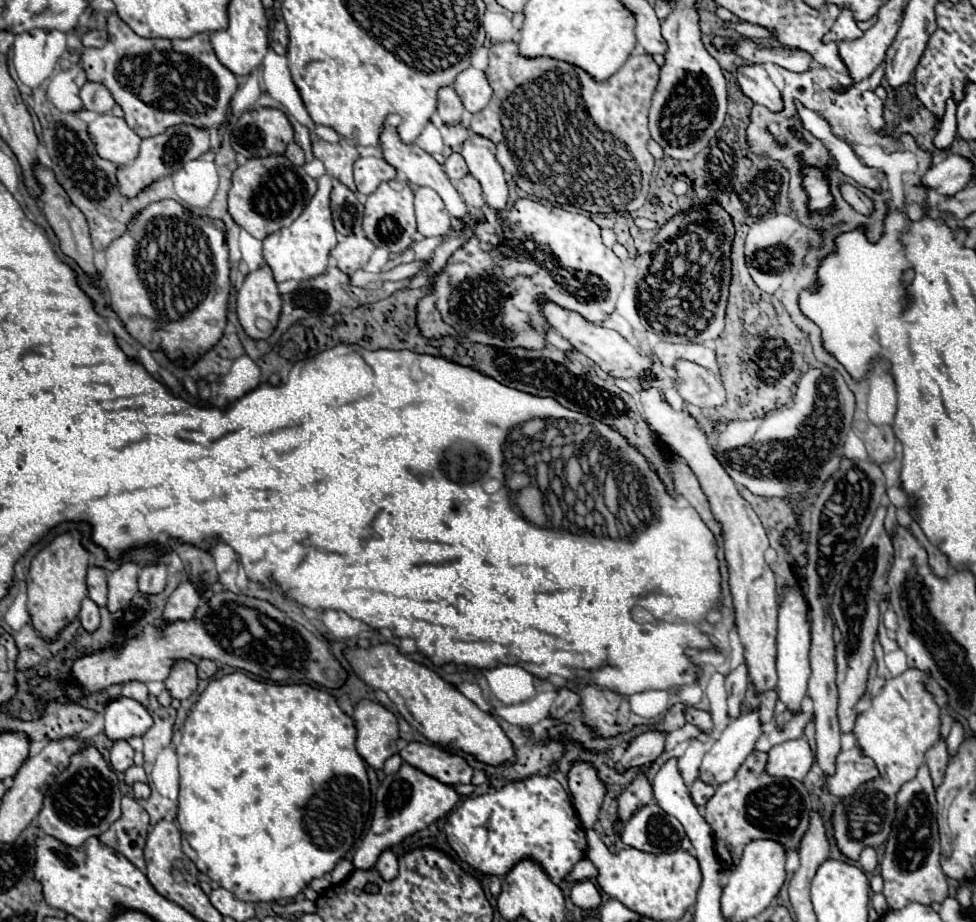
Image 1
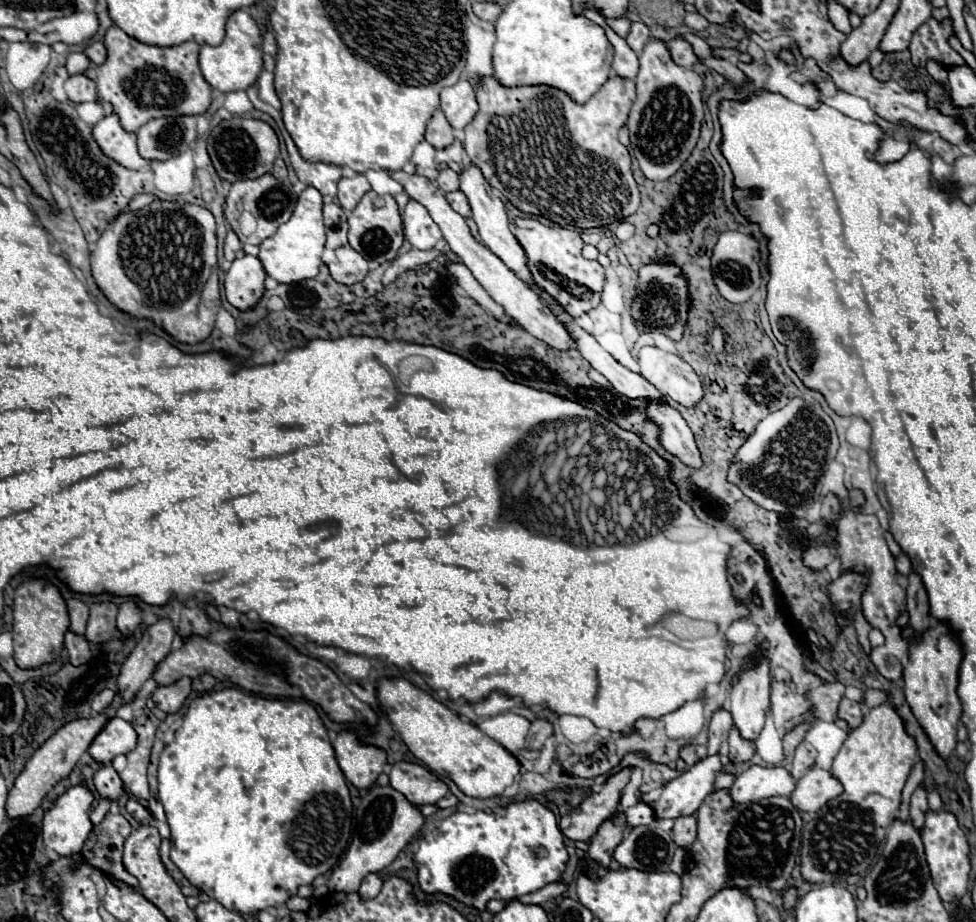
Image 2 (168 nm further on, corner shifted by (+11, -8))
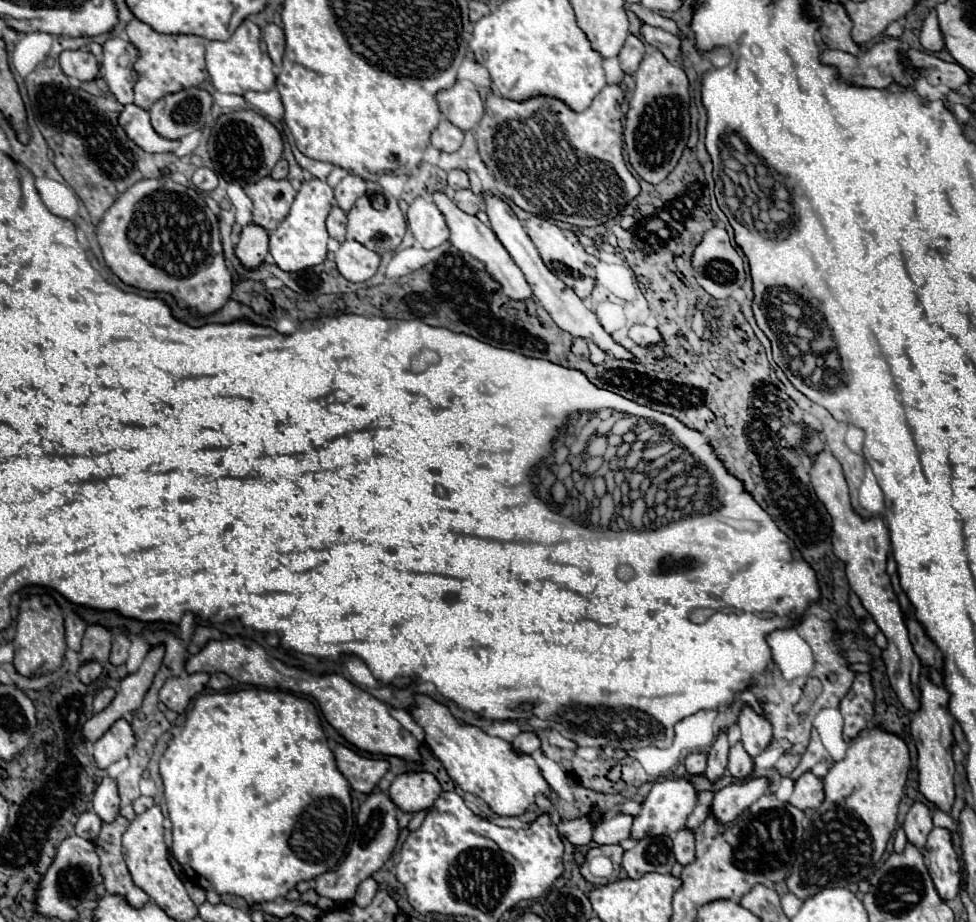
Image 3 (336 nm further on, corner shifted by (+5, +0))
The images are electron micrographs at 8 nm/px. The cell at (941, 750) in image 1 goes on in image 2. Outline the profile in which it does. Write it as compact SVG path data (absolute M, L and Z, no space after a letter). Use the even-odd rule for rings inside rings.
M919 786L911 796L911 824L917 828L917 832L923 830L927 814L927 792L923 786Z

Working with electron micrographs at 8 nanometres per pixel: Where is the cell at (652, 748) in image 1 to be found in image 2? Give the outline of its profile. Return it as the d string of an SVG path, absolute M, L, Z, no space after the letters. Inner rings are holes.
M625 768L603 784L601 792L589 794L577 808L573 808L569 814L561 816L559 828L565 838L577 842L587 842L597 832L597 828L617 812L619 806L619 792L627 784L631 776L631 768Z

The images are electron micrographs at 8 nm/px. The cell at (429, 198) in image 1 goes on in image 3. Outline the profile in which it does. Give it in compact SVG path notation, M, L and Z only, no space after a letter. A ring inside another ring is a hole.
M417 198L407 210L407 224L423 248L437 248L449 240L443 214L429 198Z

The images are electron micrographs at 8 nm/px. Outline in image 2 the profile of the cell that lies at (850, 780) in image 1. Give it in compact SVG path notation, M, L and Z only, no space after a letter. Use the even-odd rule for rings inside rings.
M811 768L803 778L797 780L795 790L789 794L789 800L799 812L817 812L825 802L841 794L841 784L833 774L821 768Z

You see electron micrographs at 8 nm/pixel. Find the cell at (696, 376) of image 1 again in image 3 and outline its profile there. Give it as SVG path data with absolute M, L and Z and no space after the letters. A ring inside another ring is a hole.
M633 326L633 328L629 330L629 338L631 338L635 344L639 344L641 348L651 348L651 346L657 346L657 348L661 348L661 350L667 348L667 344L665 344L665 340L661 338L661 334L659 334L657 328Z

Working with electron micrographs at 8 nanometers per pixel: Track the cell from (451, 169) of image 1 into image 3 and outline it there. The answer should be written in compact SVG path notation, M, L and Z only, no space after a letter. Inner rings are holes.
M451 170L451 172L449 172L447 182L449 182L449 186L451 186L453 190L469 188L469 178L467 178L467 174L465 174L463 170Z

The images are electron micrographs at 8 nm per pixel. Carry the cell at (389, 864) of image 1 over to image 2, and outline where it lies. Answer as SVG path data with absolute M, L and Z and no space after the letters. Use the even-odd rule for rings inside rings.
M369 874L363 882L361 882L361 888L359 888L359 896L361 900L369 900L369 898L375 898L381 890L381 878L377 874Z

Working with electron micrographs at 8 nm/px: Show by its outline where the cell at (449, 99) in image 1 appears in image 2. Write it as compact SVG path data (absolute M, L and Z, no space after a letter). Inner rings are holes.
M437 110L437 112L433 114L433 118L431 118L429 126L427 126L425 140L427 140L433 148L437 148L437 150L447 148L447 146L453 144L453 140L455 140L455 138L453 138L453 128L449 126L449 122L447 122L445 114L441 114L441 110Z

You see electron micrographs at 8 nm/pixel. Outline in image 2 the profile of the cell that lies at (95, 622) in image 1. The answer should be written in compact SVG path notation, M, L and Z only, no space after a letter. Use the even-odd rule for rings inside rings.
M65 634L65 648L69 652L69 662L73 666L81 666L81 664L87 664L91 660L91 650L89 650L89 644L85 640L85 636L77 638L77 634Z

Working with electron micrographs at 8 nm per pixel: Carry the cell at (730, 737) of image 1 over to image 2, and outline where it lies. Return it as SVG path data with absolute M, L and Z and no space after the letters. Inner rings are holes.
M719 754L717 756L707 756L705 760L697 762L697 766L691 766L687 768L679 778L667 782L663 786L663 792L659 796L659 800L653 804L653 814L657 820L675 820L679 816L689 816L689 814L695 814L699 804L703 802L703 798L711 792L713 788L713 782L715 782L715 776L721 772L721 760L719 760Z

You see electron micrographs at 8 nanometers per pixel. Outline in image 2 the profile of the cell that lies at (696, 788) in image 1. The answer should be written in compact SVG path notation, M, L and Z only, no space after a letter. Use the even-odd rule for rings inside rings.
M695 816L677 818L677 820L673 822L671 834L673 834L673 842L675 842L679 848L687 850L687 848L695 842L695 834L697 834L697 820L695 820Z

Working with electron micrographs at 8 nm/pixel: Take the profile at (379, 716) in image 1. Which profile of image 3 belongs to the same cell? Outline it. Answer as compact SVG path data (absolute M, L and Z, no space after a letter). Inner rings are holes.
M337 744L335 760L351 788L365 794L369 794L389 770L389 762L385 758L365 758L345 744Z

